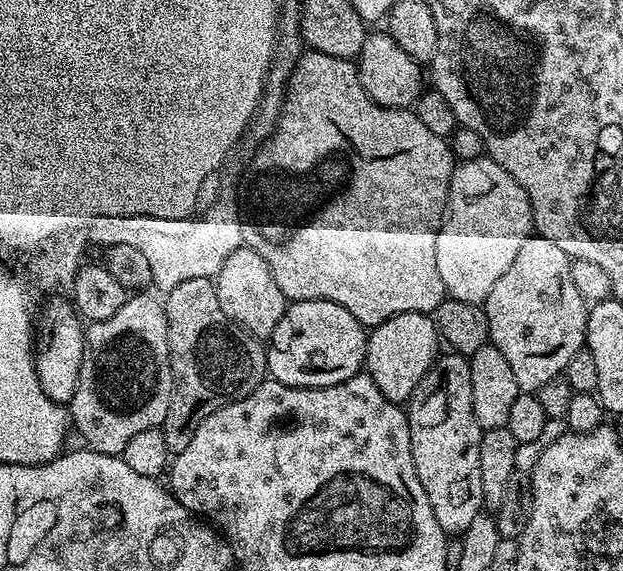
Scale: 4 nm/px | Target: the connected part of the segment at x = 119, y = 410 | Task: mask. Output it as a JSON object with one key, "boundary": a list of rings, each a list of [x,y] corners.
{"boundary":[[[135,293],[128,297],[117,313],[92,322],[86,328],[87,353],[83,356],[77,389],[69,404],[69,419],[79,430],[86,446],[97,453],[122,456],[125,445],[144,429],[162,428],[175,378],[171,372],[171,354],[167,336],[167,318],[163,304],[150,293]]]}

